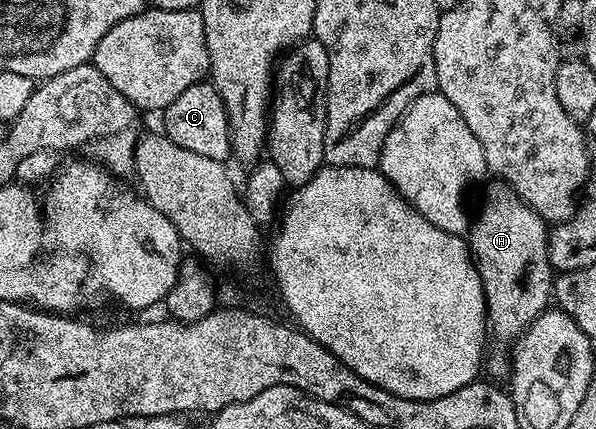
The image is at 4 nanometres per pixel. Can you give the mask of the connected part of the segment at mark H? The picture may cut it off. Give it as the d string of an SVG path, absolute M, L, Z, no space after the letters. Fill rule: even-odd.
M500 181L489 182L484 184L481 208L478 211L476 208L472 216L467 242L483 285L488 334L492 342L494 339L497 343L513 343L550 306L555 278L553 266L549 264L550 232L539 213L528 207L509 186Z

